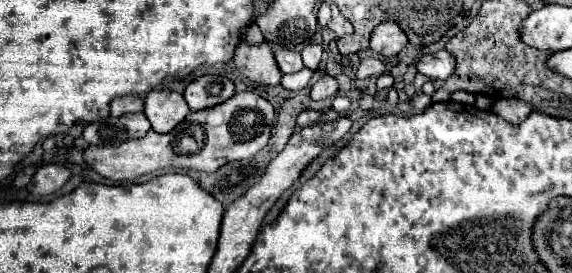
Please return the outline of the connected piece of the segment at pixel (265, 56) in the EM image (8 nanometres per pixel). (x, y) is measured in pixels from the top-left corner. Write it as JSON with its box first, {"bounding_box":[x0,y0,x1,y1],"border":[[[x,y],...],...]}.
{"bounding_box":[234,42,282,86],"border":[[[242,42],[236,48],[234,64],[240,70],[240,74],[254,84],[262,84],[262,86],[280,84],[282,72],[280,72],[276,58],[266,42],[262,42],[262,44]]]}

